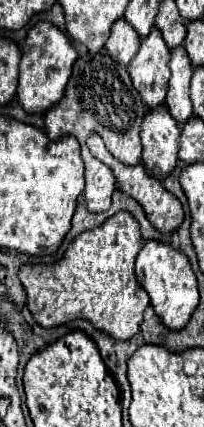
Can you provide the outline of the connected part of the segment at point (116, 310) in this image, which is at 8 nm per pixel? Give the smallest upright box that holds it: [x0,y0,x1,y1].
[19,212,149,340]

